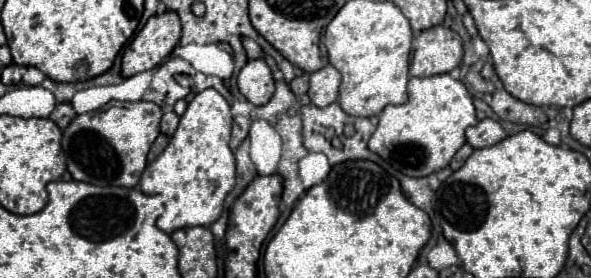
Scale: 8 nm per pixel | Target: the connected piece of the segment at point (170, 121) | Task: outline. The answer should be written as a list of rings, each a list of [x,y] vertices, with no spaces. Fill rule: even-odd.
[[[167,111],[163,113],[163,119],[161,119],[161,133],[165,133],[167,137],[171,137],[175,133],[179,125],[179,117],[175,115],[175,111]]]

